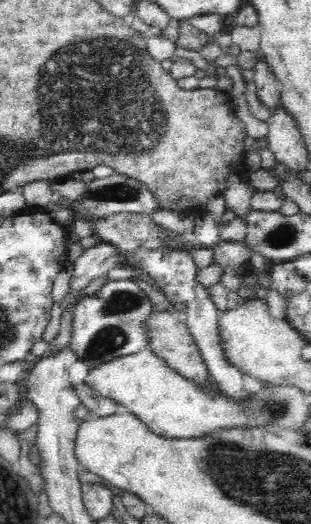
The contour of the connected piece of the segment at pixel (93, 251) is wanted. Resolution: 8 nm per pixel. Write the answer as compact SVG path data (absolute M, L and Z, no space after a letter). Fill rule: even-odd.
M100 241L94 247L86 249L74 263L70 263L73 264L74 274L68 283L68 295L84 290L90 285L90 281L122 265L121 262L122 253L113 244Z

